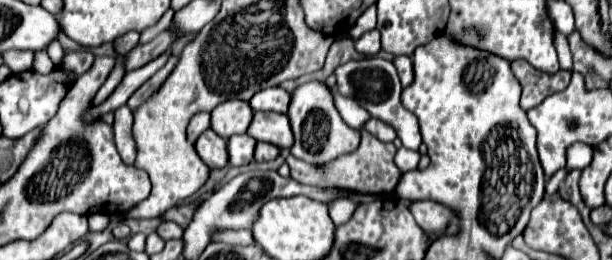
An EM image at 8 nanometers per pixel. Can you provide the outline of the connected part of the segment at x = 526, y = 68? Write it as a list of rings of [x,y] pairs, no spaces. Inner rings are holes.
[[[513,60],[511,70],[523,88],[523,94],[521,94],[523,110],[537,106],[541,100],[545,100],[553,92],[565,90],[571,80],[571,72],[567,70],[559,70],[557,74],[545,74],[533,68],[527,60]]]

